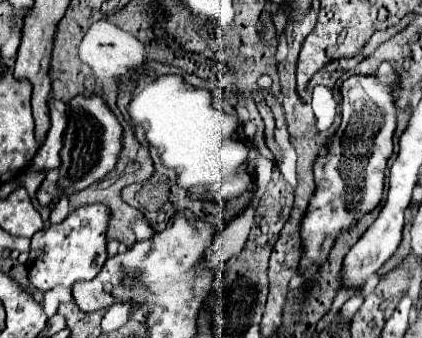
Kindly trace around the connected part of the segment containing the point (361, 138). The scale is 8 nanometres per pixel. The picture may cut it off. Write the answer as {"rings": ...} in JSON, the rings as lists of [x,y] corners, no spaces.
{"rings":[[[389,63],[379,65],[377,77],[351,77],[343,83],[343,119],[339,131],[333,135],[327,155],[315,163],[317,191],[309,203],[303,219],[303,259],[305,269],[313,269],[321,259],[321,243],[325,235],[339,235],[343,229],[375,209],[383,195],[383,181],[387,161],[393,153],[393,133],[397,125],[397,109],[393,95],[397,91],[397,75]]]}

